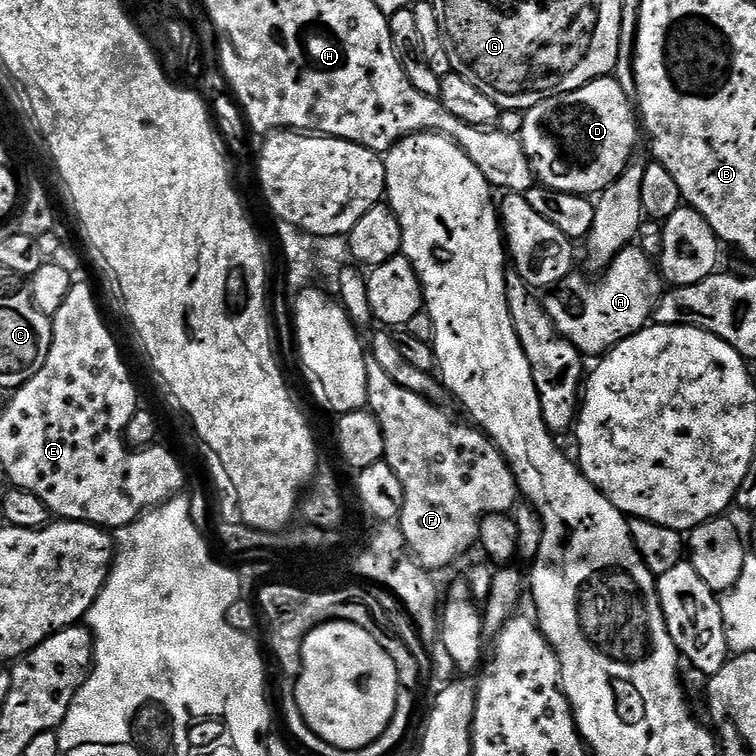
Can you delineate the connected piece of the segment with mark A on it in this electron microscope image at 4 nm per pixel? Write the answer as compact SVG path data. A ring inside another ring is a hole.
M638 246L624 248L597 284L573 274L543 297L544 309L557 330L585 357L603 357L653 319L666 284L654 263Z

